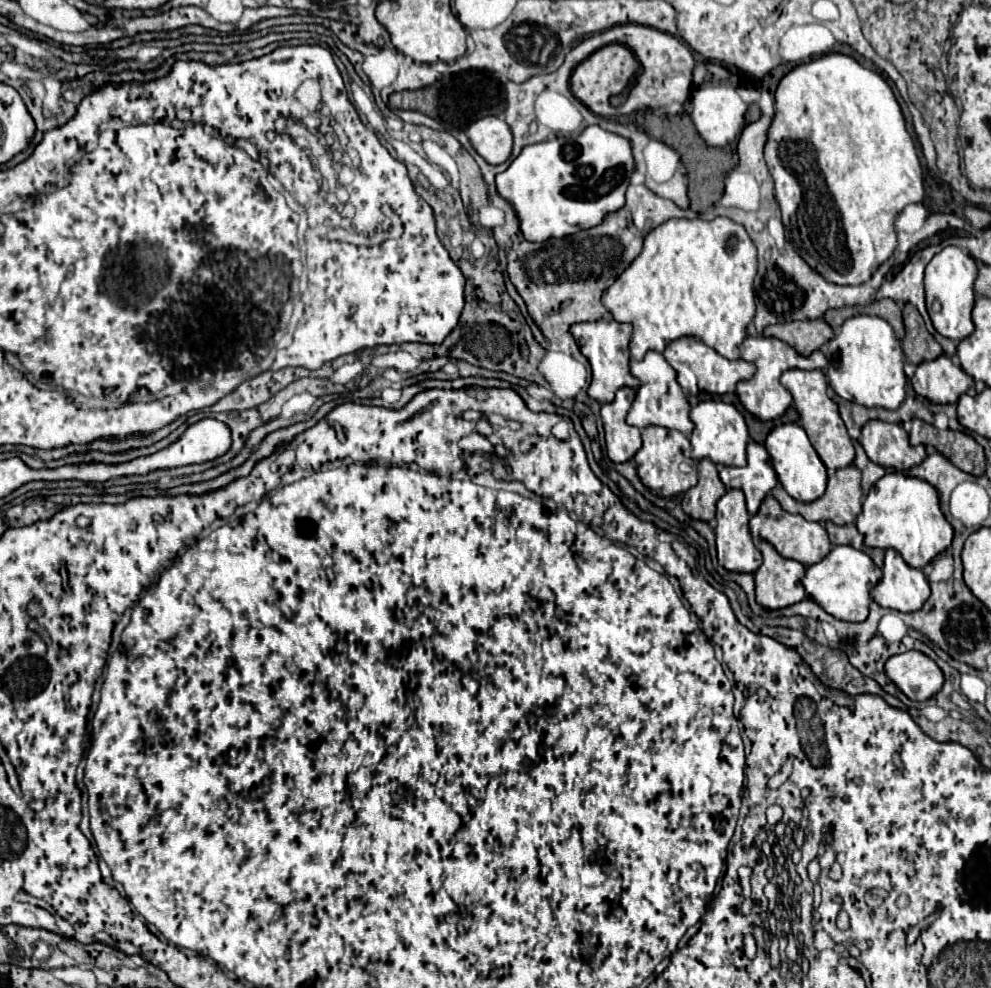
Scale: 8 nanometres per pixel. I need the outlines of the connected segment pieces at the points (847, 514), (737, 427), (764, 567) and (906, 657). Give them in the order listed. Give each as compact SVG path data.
M847 466L847 468L837 470L837 472L829 478L829 486L827 486L825 494L823 494L819 500L809 502L809 504L793 500L793 498L783 490L783 486L775 486L775 488L771 490L771 494L777 498L777 502L781 504L783 510L787 510L787 512L791 512L791 514L801 514L805 520L813 520L813 522L831 520L831 522L835 522L837 526L851 524L851 522L855 522L857 514L861 512L861 498L863 498L863 494L861 494L861 470L855 468L855 466Z
M709 400L709 402L699 402L695 408L691 408L689 414L691 422L695 424L695 430L691 434L691 458L701 460L709 458L715 464L725 464L725 466L745 466L745 446L749 442L749 432L745 418L733 404L725 404L721 400Z
M757 538L755 544L763 556L763 562L755 572L757 602L763 608L775 610L807 598L805 588L801 584L801 576L805 574L803 564L799 564L797 560L783 558L769 542L761 538Z
M903 652L885 662L885 676L909 698L927 700L943 686L943 672L923 652Z

